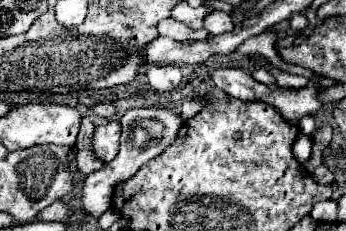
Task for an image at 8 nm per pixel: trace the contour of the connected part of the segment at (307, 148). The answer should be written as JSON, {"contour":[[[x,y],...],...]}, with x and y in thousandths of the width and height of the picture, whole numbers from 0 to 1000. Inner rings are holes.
{"contour":[[[867,576],[861,584],[861,602],[855,602],[855,619],[850,619],[850,636],[844,636],[844,654],[850,654],[850,680],[861,688],[861,680],[884,680],[884,688],[861,688],[861,706],[890,706],[896,697],[896,671],[902,671],[902,602],[890,593],[890,584],[879,584],[879,576]]]}

